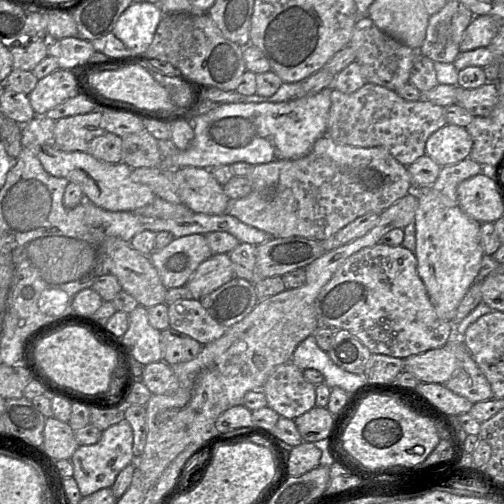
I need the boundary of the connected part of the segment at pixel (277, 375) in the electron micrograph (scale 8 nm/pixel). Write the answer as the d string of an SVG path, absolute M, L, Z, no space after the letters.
M291 362L275 367L261 390L267 407L289 420L315 407L315 386L307 382L302 370Z

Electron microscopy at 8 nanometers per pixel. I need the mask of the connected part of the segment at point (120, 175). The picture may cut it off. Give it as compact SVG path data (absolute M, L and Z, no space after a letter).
M44 144L39 148L38 158L49 174L79 184L86 200L107 211L135 211L150 204L156 197L151 188L131 178L132 169L124 162L105 163L88 152L64 152L50 144Z

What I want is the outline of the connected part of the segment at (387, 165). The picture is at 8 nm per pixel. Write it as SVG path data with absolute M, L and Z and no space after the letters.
M328 135L317 139L306 156L254 165L246 177L251 181L251 192L243 198L229 199L226 213L269 234L271 238L304 237L323 241L366 213L381 214L413 191L407 167L399 163L385 147L363 148L338 144Z

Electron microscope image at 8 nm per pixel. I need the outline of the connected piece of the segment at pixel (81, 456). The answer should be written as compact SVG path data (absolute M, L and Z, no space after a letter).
M125 419L102 431L101 438L97 443L79 445L70 460L73 465L73 478L81 495L87 496L102 488L110 488L120 471L136 461L132 446L132 429Z

